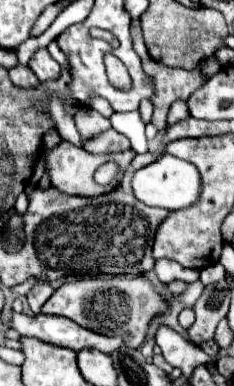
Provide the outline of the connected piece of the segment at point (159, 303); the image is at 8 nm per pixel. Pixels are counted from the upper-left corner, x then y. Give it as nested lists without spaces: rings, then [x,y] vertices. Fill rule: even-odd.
[[[118,275],[110,279],[78,279],[74,283],[64,283],[44,303],[42,313],[68,317],[84,329],[108,337],[122,337],[124,345],[140,347],[144,343],[150,319],[166,309],[166,301],[154,291],[152,283],[146,281],[142,275]]]

